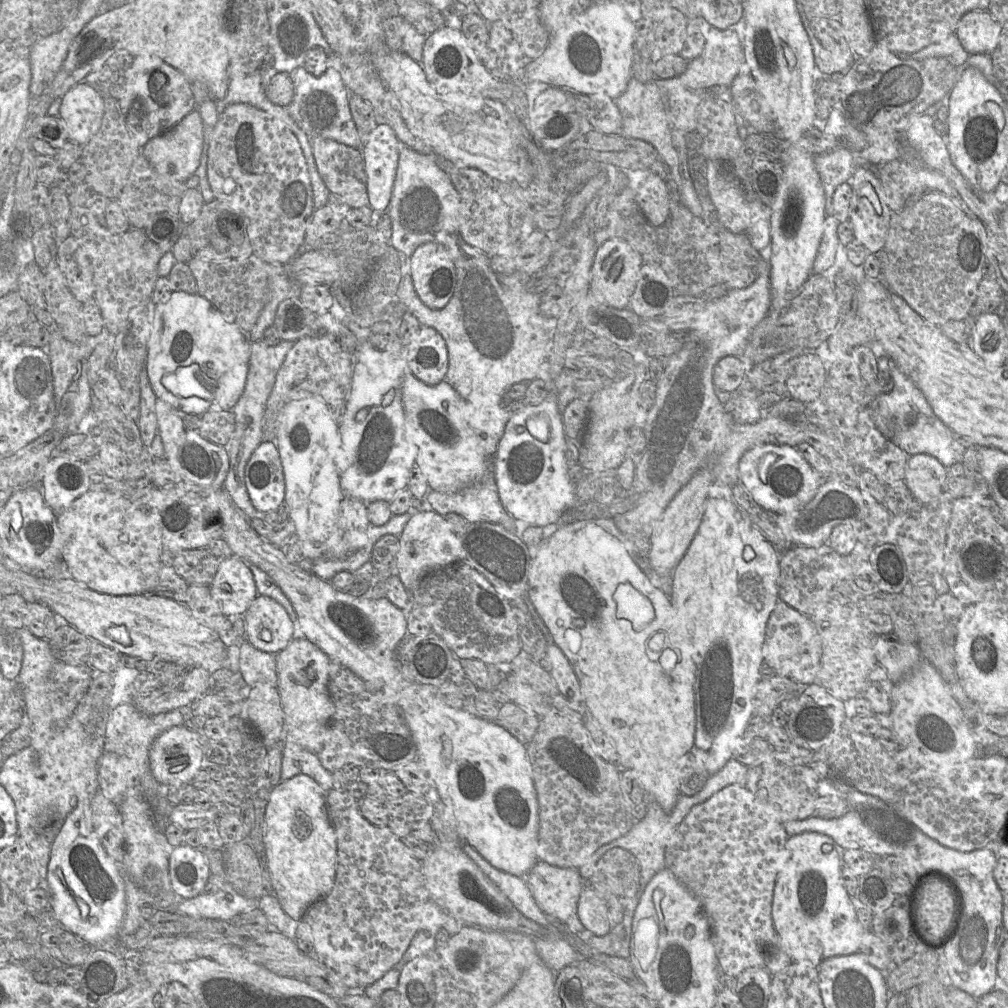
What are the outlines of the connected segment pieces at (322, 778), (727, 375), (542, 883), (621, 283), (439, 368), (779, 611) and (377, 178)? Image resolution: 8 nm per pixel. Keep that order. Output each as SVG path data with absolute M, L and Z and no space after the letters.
M286 734L282 752L281 782L305 775L314 779L326 793L333 789L332 774L323 767L317 754L303 748Z
M726 356L720 359L713 369L713 384L716 388L734 392L745 381L749 363L744 358Z
M538 860L525 876L525 880L535 901L547 916L568 926L572 931L579 932L578 936L593 935L584 927L577 914L578 900L585 887L585 881L578 869L558 867Z
M609 238L599 245L595 254L591 273L591 293L607 306L627 308L644 263L641 254L630 244L618 238Z
M421 326L407 346L407 371L428 385L445 380L448 352L441 335L431 327Z
M781 600L776 603L768 619L763 651L764 661L777 675L791 678L804 685L816 682L822 656L818 631L809 616Z
M377 120L375 127L364 138L360 150L364 160L369 206L377 213L384 213L395 180L400 141L388 124Z

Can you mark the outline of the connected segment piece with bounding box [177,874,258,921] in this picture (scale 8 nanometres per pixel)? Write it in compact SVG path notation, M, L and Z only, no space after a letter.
M210 874L204 890L195 898L182 900L177 910L195 918L230 921L257 907L257 900L242 896L226 878Z

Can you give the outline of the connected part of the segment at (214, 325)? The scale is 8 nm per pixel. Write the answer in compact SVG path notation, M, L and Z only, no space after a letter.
M174 291L165 301L156 304L147 342L145 371L159 401L197 416L213 409L232 410L244 390L249 359L248 336L201 295Z

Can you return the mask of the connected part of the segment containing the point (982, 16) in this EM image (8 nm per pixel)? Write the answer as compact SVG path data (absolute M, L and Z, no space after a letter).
M973 10L963 15L955 30L969 54L992 54L998 47L1002 26L988 10Z

